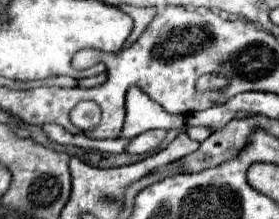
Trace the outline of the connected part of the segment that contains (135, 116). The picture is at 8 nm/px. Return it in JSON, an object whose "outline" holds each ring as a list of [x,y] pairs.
{"outline":[[[130,87],[126,93],[126,121],[122,137],[136,137],[150,129],[180,129],[186,123],[184,115],[166,113],[156,101],[152,101],[138,87]]]}

